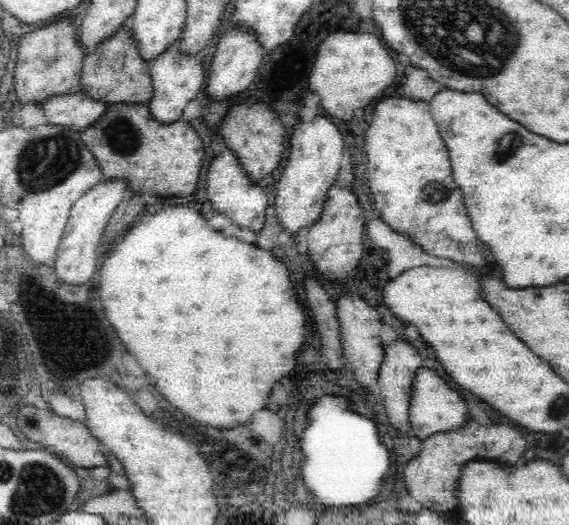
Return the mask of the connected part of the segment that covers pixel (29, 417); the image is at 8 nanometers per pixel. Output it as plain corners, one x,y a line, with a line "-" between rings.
33,406
21,408
17,416
16,434
21,440
29,438
37,446
45,446
45,449
53,454
63,454
75,466
81,466
81,468
108,466
105,456
105,453
109,451
108,448
93,436
86,423
57,416
49,408
39,409

